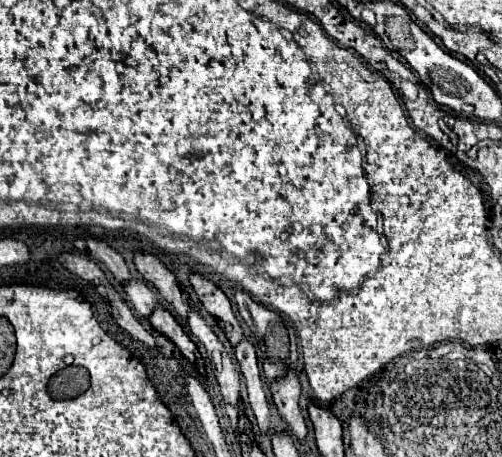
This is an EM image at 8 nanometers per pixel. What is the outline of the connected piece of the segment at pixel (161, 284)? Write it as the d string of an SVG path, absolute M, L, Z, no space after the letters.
M137 253L135 267L143 275L143 279L149 281L159 291L159 295L163 299L167 299L173 305L173 309L187 321L191 309L181 299L181 287L179 287L175 275L157 257L153 257L149 253Z

